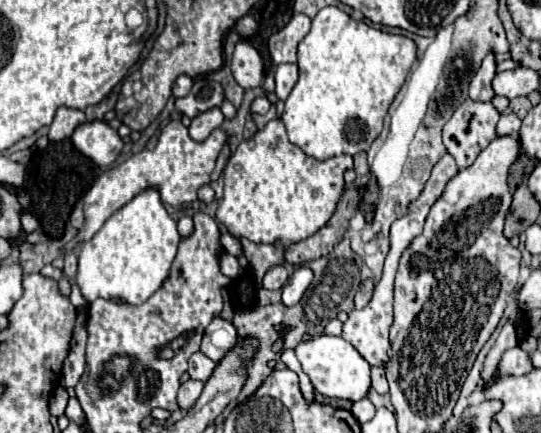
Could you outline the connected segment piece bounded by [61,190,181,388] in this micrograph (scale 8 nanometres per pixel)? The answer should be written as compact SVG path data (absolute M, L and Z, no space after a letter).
M145 190L137 194L131 202L127 202L121 210L117 210L89 242L83 242L75 280L85 298L85 306L79 308L77 312L75 330L71 336L71 348L63 362L63 370L61 370L63 388L73 388L85 370L87 328L85 328L83 314L87 314L89 304L97 298L117 300L125 304L147 302L169 278L169 270L177 254L179 238L181 236L177 232L177 224L163 208L159 192Z

